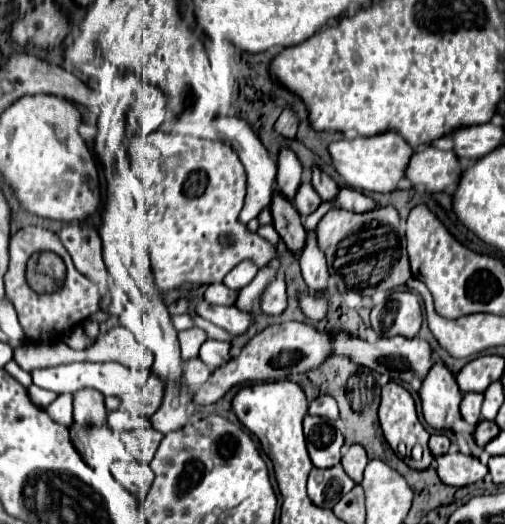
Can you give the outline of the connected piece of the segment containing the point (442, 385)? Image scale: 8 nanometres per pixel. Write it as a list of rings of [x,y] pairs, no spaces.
[[[435,363],[433,371],[429,371],[427,379],[421,385],[419,397],[423,403],[425,421],[437,431],[449,431],[461,417],[459,405],[463,393],[453,373],[441,363]]]

